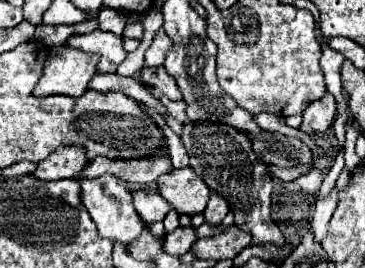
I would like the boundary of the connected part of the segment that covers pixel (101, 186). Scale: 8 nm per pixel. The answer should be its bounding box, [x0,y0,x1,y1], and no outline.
[79,174,143,244]

